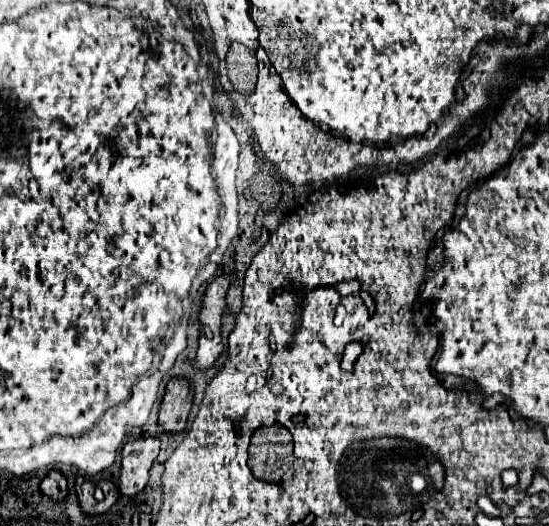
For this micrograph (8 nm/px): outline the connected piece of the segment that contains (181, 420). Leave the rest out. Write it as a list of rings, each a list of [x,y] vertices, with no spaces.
[[[173,379],[167,383],[167,393],[159,409],[159,425],[165,433],[181,433],[185,429],[191,409],[191,391],[185,379]]]

